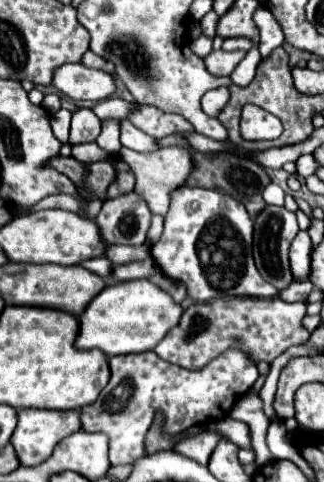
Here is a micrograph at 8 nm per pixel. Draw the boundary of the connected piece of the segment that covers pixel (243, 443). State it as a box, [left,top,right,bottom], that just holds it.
[207,417,253,449]

